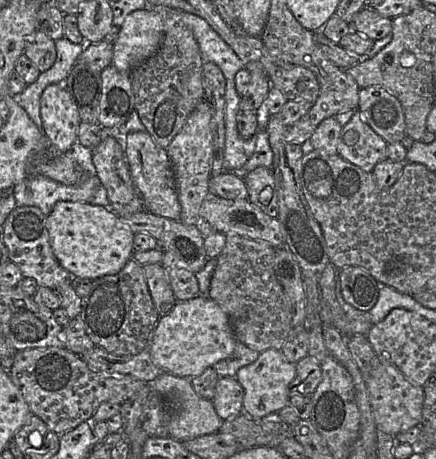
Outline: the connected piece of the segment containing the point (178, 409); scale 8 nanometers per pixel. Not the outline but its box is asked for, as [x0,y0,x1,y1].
[148,373,222,442]

